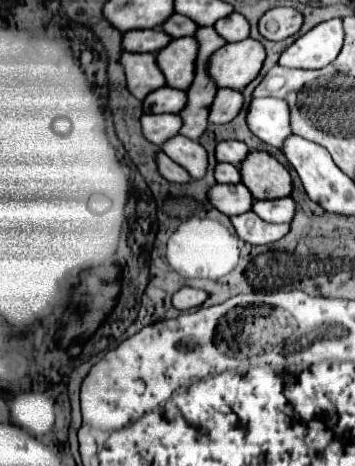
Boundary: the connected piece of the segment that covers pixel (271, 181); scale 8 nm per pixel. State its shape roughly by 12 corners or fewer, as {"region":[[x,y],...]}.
{"region":[[264,151],[238,169],[254,199],[292,191],[288,171]]}

